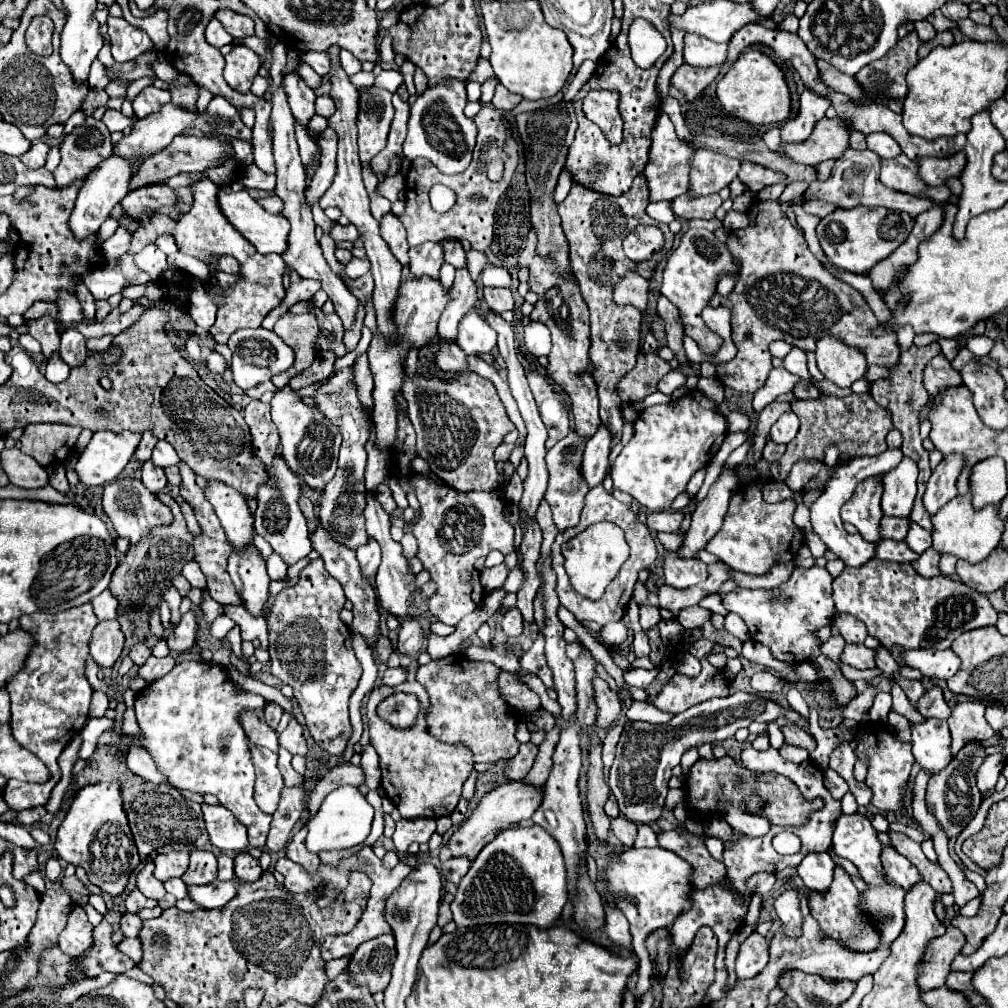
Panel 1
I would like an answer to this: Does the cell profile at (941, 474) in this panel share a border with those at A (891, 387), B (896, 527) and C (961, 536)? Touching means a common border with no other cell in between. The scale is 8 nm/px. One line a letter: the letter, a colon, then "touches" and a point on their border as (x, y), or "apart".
A: touches (923, 496)
B: apart
C: touches (944, 505)

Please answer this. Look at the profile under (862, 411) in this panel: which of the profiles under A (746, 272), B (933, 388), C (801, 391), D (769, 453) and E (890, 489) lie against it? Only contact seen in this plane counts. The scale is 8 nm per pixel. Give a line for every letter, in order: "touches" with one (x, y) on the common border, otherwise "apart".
A: apart
B: apart
C: touches (809, 398)
D: touches (781, 456)
E: apart

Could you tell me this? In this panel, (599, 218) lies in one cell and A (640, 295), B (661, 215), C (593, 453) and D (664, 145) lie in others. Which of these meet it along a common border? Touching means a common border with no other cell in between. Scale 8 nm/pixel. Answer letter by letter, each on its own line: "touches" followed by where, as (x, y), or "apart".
A: touches (619, 280)
B: touches (652, 217)
C: touches (609, 431)
D: touches (647, 186)

